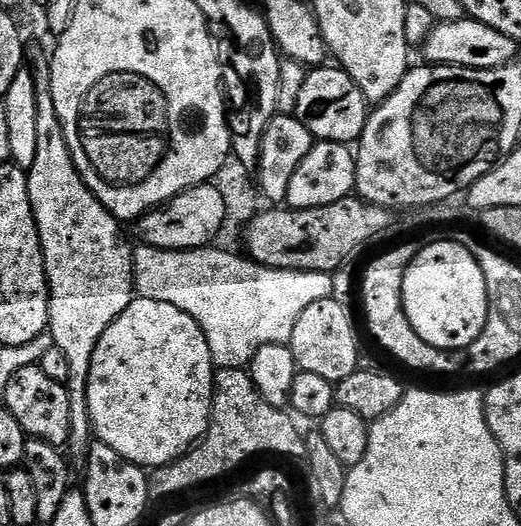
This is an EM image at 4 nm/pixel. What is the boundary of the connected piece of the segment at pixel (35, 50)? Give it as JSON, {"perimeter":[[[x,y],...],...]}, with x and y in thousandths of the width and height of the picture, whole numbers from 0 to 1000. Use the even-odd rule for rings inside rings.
{"perimeter":[[[58,86],[52,118],[63,137],[75,198],[73,268],[67,312],[52,325],[56,371],[67,426],[86,489],[86,523],[94,534],[94,625],[100,656],[121,662],[136,698],[131,722],[136,760],[136,821],[129,863],[142,880],[171,873],[182,827],[171,797],[167,730],[175,707],[175,677],[190,639],[251,580],[259,565],[255,540],[255,477],[240,454],[234,424],[171,363],[171,352],[148,325],[144,304],[125,264],[125,245],[106,213],[98,183],[98,110],[71,87]]]}

